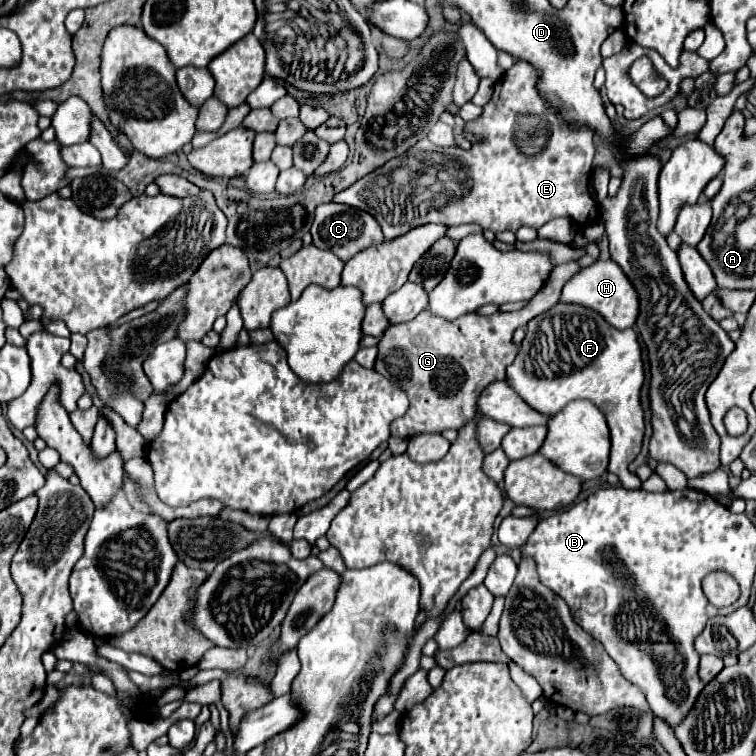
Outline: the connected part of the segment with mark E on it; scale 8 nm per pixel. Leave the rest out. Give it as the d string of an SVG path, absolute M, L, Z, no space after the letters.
M519 61L519 65L515 63L503 79L495 83L493 99L483 107L481 119L465 125L471 133L483 135L485 143L477 143L465 151L441 149L429 139L421 139L407 153L387 161L387 165L355 181L355 185L349 185L343 193L337 193L333 201L371 213L381 225L385 239L395 239L425 223L477 223L483 229L499 233L507 229L517 231L523 225L539 229L555 217L569 217L579 225L595 219L599 213L597 201L589 191L591 163L595 155L593 131L585 125L577 127L575 123L563 119L557 109L541 97L537 81L539 71L533 65L527 65L527 61Z

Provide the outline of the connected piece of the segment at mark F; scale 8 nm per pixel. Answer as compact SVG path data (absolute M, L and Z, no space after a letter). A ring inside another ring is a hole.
M559 303L527 323L527 335L521 343L521 351L517 353L517 359L507 367L505 381L533 409L545 415L559 413L569 401L575 399L591 399L593 403L597 403L597 407L605 413L611 429L611 473L625 473L627 465L639 455L645 433L645 409L641 405L645 367L635 329L619 331L593 309ZM545 321L551 321L551 329L555 329L555 341L563 341L567 357L549 353L549 335L545 329Z

